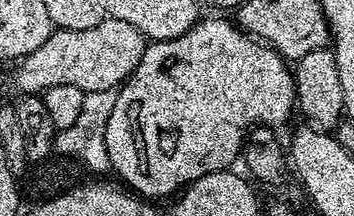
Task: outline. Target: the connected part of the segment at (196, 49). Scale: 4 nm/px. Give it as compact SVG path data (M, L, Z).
M204 16L195 22L195 26L188 33L177 35L177 39L150 42L141 55L141 63L137 63L135 70L131 72L130 77L123 82L117 92L117 103L113 103L113 115L109 115L109 123L105 127L105 147L111 160L113 173L120 177L118 180L128 190L134 191L140 198L155 199L151 197L167 196L170 198L190 185L191 182L201 179L201 175L209 175L213 171L222 169L231 169L248 140L250 130L256 127L280 127L279 125L285 124L290 119L291 112L293 114L296 112L295 79L285 58L270 45L264 45L262 41L252 37L251 34L244 33L234 20L226 21L223 18L226 16L215 16L219 17Z

